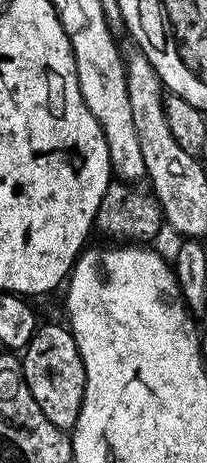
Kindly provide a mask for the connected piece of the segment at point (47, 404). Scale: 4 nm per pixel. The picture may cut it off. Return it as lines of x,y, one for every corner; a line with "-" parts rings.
42,322
37,331
31,337
31,341
23,348
23,358
21,359
21,369
25,373
25,380
31,389
31,397
35,397
35,405
43,409
43,417
51,421
60,431
72,432
79,417
79,409
85,400
85,370
79,349
75,345
75,337
68,326
57,323

